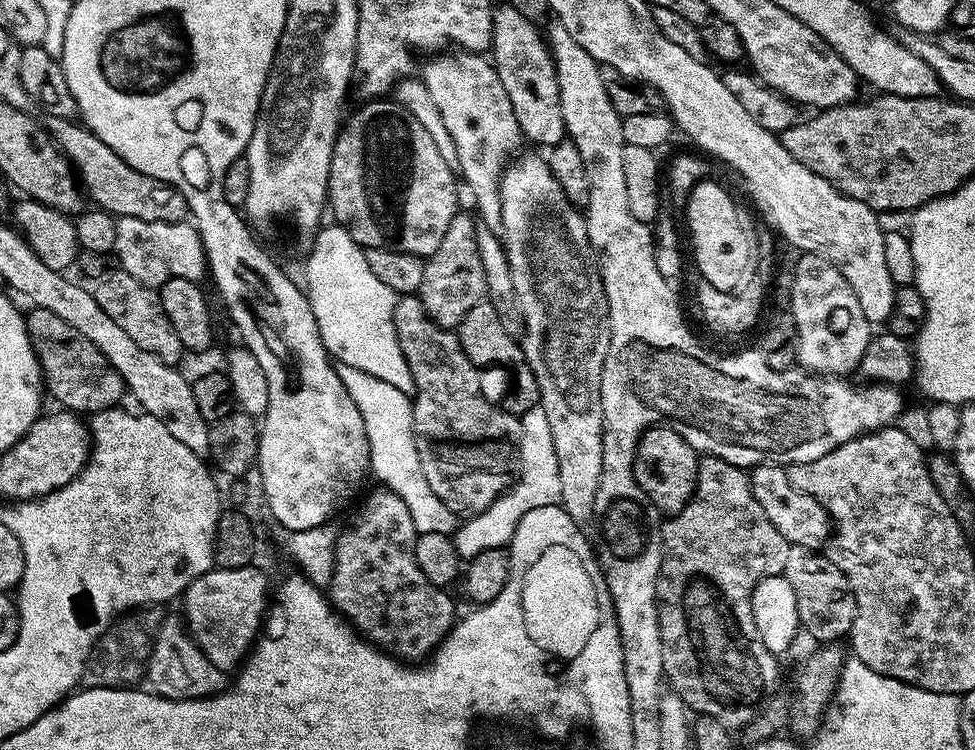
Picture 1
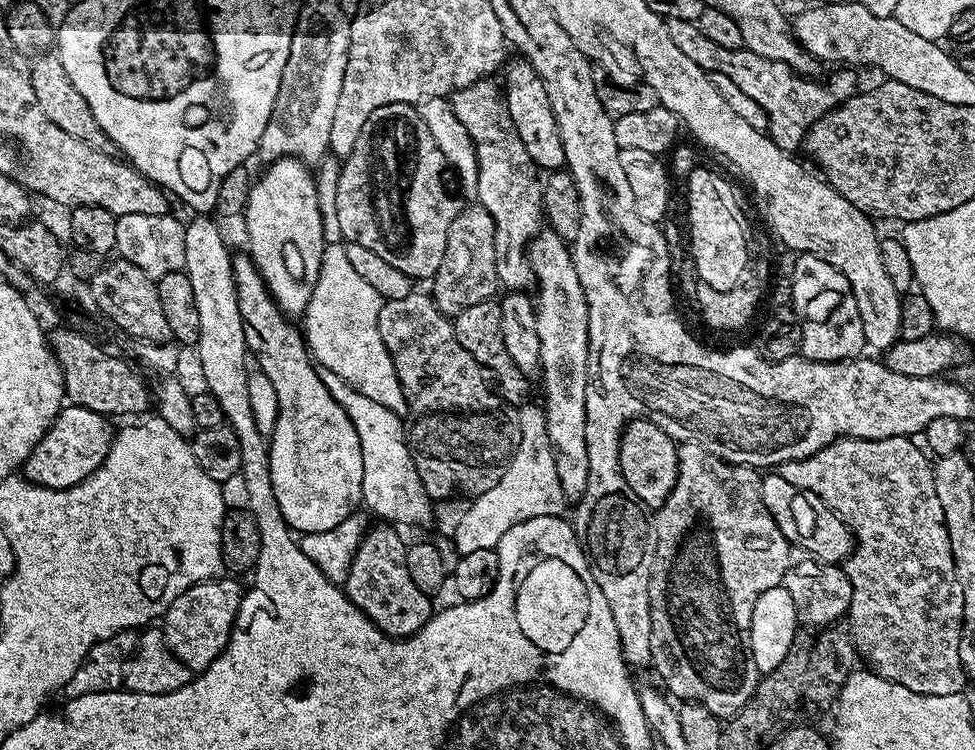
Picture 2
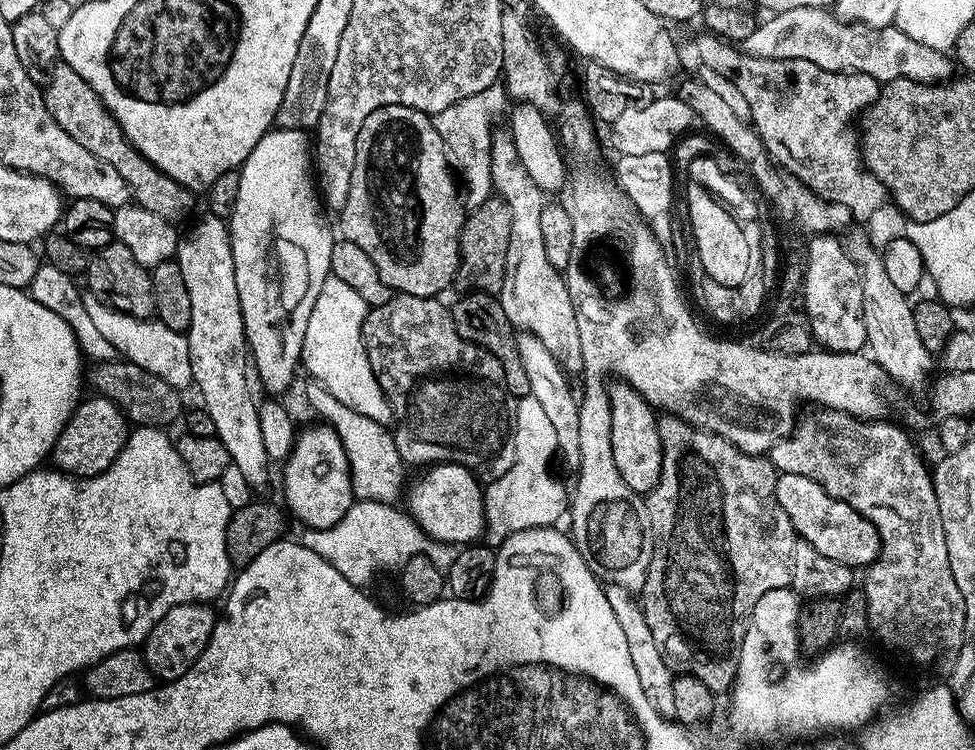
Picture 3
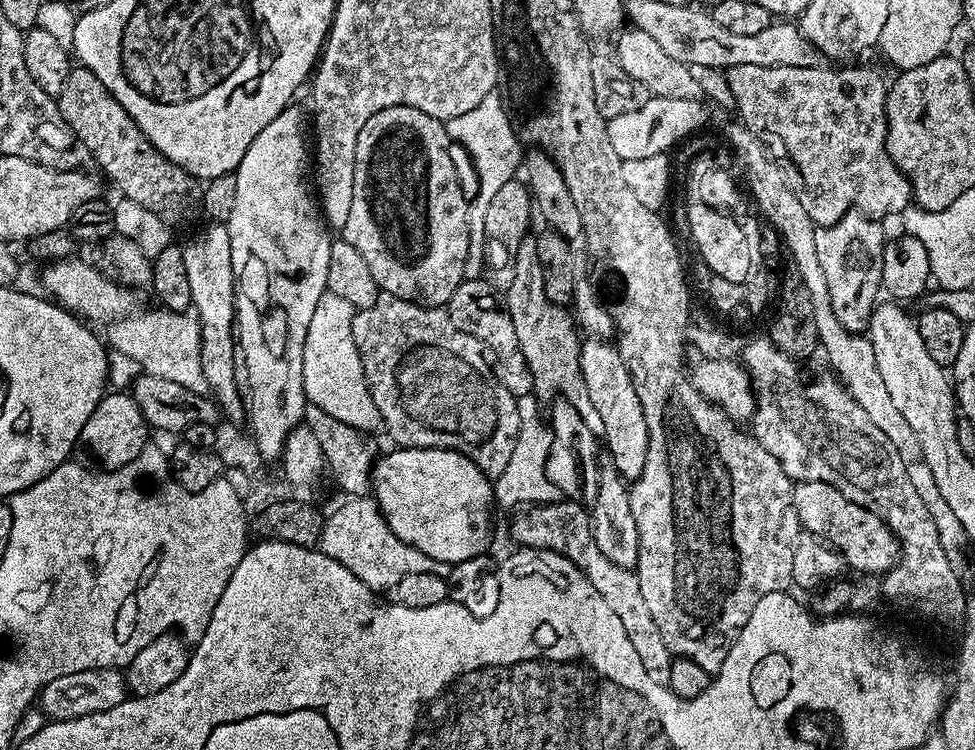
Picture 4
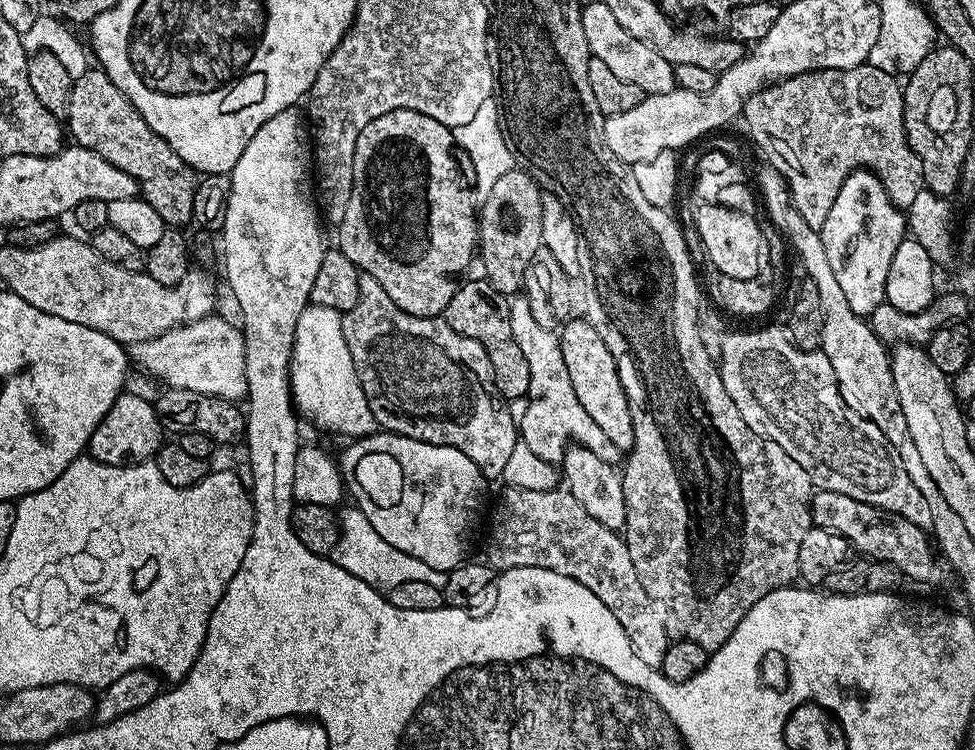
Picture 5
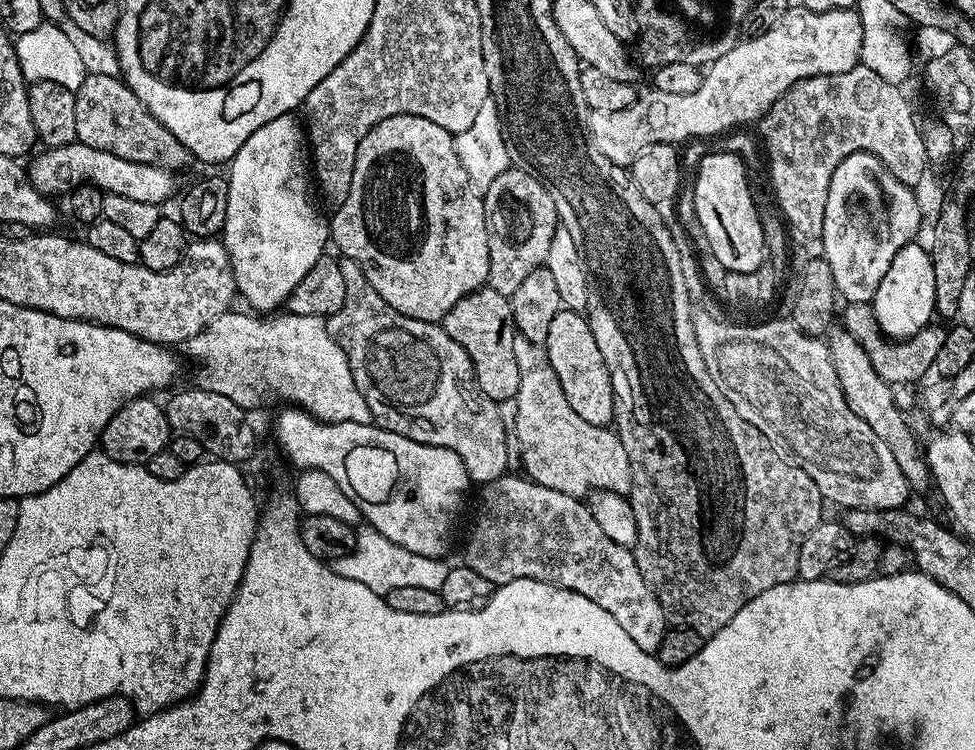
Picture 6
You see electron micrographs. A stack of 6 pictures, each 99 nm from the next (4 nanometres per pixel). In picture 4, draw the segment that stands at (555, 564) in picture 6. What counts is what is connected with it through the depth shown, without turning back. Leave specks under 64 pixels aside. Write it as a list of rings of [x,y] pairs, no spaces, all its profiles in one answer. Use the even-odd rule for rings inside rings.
[[[561,498],[553,504],[525,507],[513,516],[516,516],[512,520],[512,536],[517,540],[515,543],[541,552],[560,552],[570,562],[574,562],[574,566],[582,570],[590,586],[594,586],[594,590],[602,594],[602,602],[606,602],[606,606],[610,606],[610,610],[618,614],[630,642],[634,642],[634,651],[638,653],[646,674],[650,674],[654,682],[667,685],[672,660],[666,642],[662,642],[662,634],[658,634],[658,626],[654,626],[654,618],[650,618],[646,601],[642,599],[642,586],[638,586],[638,578],[633,569],[618,566],[606,554],[602,554],[598,542],[592,537],[589,509],[583,503]]]

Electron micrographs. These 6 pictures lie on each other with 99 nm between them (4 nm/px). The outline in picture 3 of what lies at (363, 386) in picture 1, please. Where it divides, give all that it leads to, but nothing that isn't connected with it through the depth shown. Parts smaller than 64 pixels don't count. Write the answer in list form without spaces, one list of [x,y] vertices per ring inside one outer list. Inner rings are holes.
[[[314,379],[307,381],[304,396],[308,404],[317,412],[319,419],[334,429],[338,438],[342,438],[342,446],[348,455],[348,465],[352,471],[352,495],[356,500],[399,501],[400,491],[404,488],[404,471],[406,465],[400,459],[396,449],[395,435],[385,425],[374,422],[374,418],[366,418],[366,414],[358,414],[358,410],[350,410],[350,406],[342,406],[334,394],[330,394]]]

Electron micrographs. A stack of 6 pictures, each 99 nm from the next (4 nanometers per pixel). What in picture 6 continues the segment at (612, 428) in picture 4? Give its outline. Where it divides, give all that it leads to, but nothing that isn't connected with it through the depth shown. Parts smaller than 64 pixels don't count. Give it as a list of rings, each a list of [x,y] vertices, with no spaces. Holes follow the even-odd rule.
[[[561,307],[560,312],[554,314],[550,321],[550,330],[546,330],[543,346],[550,358],[550,366],[554,368],[554,374],[562,386],[562,394],[566,394],[566,402],[570,402],[570,410],[574,410],[578,418],[590,422],[590,426],[609,427],[614,420],[616,399],[612,396],[608,367],[602,358],[602,350],[598,350],[598,342],[594,342],[587,315],[572,308]]]

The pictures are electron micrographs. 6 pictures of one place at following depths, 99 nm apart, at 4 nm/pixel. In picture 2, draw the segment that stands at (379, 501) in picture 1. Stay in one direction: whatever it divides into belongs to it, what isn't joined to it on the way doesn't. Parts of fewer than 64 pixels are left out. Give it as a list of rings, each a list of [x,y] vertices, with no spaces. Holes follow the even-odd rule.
[[[391,523],[378,524],[377,528],[369,527],[365,531],[342,587],[350,602],[354,602],[354,606],[358,606],[385,636],[412,636],[434,615],[433,597],[423,592],[410,576],[406,566],[406,540],[395,532],[397,529]]]

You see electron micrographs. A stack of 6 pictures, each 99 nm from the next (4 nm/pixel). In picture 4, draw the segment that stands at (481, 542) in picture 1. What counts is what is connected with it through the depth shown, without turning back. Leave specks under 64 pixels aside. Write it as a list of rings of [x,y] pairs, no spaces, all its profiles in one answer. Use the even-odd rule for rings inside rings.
[[[535,395],[519,397],[518,442],[514,442],[514,454],[510,454],[510,463],[506,465],[506,470],[502,470],[502,474],[494,480],[494,500],[499,507],[501,504],[504,508],[516,510],[521,506],[553,504],[555,500],[561,499],[558,486],[547,478],[547,456],[550,454],[552,434],[549,425],[543,419],[540,421],[539,402],[541,403]]]

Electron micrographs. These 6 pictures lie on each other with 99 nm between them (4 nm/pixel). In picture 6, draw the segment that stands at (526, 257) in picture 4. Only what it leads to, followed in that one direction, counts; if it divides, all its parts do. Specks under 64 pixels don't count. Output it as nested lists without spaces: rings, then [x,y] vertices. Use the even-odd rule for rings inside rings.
[[[519,334],[514,338],[514,358],[518,362],[516,407],[516,444],[520,447],[523,475],[546,490],[562,490],[584,498],[596,491],[628,494],[632,491],[630,462],[622,450],[620,437],[611,427],[595,428],[578,418],[562,394],[562,386],[543,344],[530,342]]]

